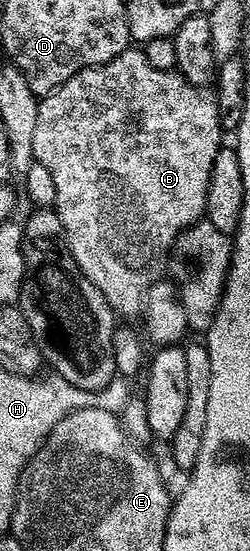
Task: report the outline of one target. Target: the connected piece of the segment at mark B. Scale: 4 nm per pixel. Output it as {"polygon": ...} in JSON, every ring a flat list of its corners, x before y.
{"polygon":[[130,47,124,49,115,59,90,69,79,71,67,79,53,93,40,98,37,103,37,118,35,119,35,143,33,144,33,159,43,163,51,176,55,178,57,191,57,204,55,212,65,228,65,240,77,266,99,287,99,291,107,299,107,303,118,314,133,317,142,312,145,303,145,293,151,288,154,281,162,276,167,262,172,254,173,245,177,236,184,229,188,229,205,215,207,191,211,179,211,169,215,163,215,155,223,148,223,130,217,114,217,103,208,92,202,91,198,86,186,81,180,73,176,77,165,77,168,71,159,71,147,63,144,52,140,48]]}

